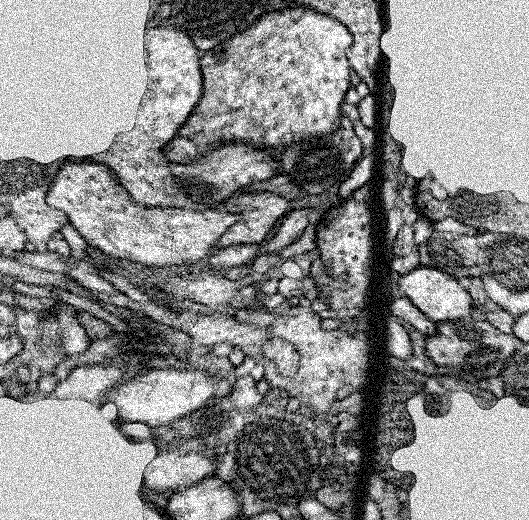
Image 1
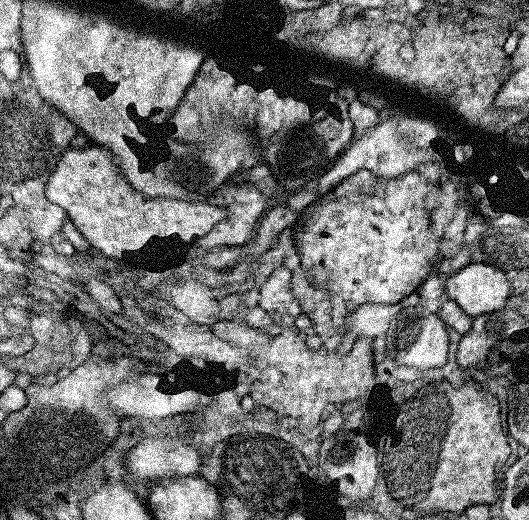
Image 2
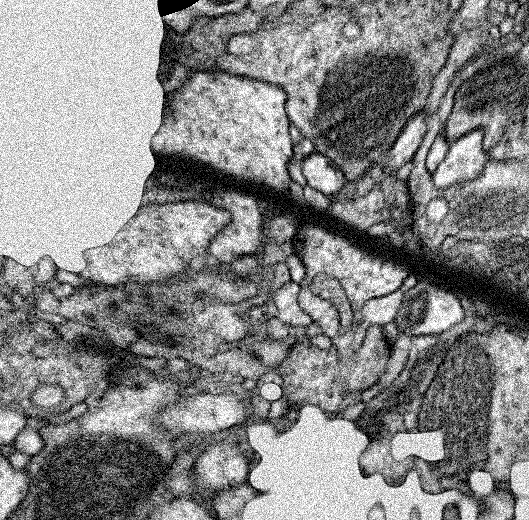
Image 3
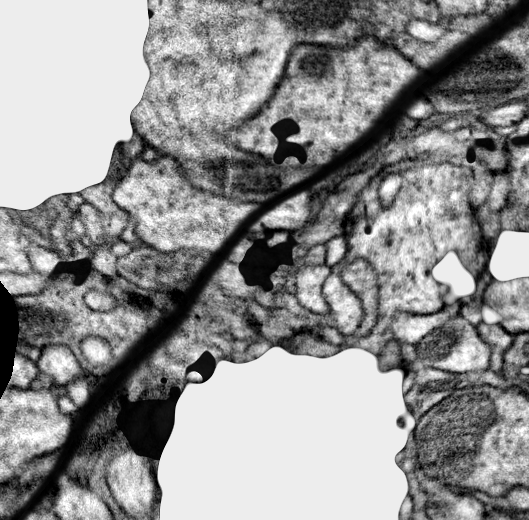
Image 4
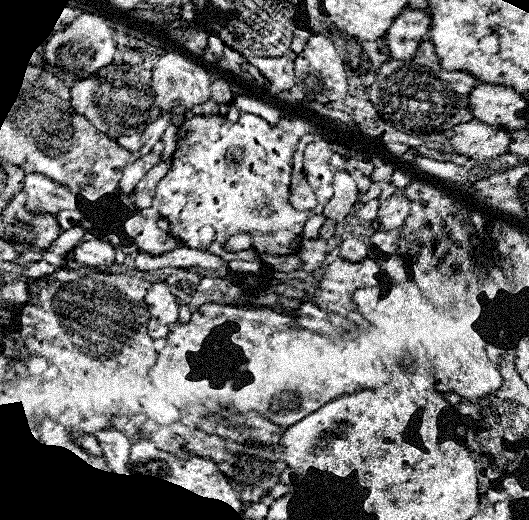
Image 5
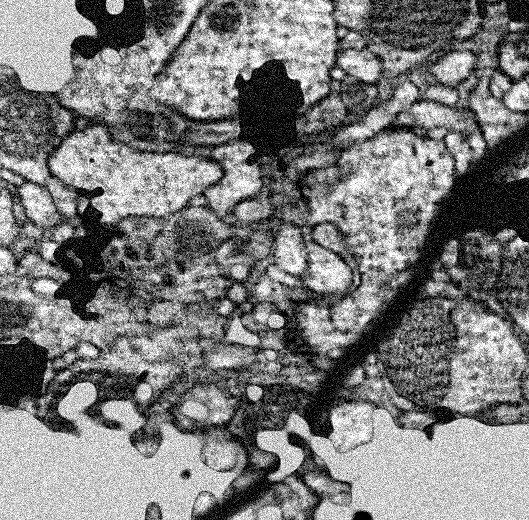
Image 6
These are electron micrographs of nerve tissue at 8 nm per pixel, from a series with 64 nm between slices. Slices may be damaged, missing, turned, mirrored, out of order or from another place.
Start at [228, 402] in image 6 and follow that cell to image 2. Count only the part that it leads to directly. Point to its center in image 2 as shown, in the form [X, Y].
[161, 459]

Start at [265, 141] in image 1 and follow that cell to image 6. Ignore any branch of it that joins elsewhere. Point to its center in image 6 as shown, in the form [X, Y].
[259, 58]

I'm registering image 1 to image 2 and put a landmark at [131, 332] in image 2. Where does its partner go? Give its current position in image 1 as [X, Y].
[141, 326]

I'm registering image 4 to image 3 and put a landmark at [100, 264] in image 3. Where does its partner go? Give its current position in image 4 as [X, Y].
[162, 233]

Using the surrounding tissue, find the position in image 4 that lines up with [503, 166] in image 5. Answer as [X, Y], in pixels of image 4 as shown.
[150, 393]

